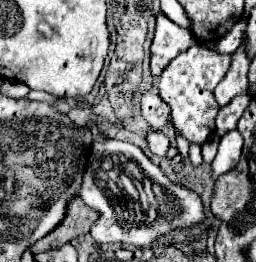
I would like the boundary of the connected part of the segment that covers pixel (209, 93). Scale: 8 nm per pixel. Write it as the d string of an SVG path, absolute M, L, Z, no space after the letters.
M196 44L176 56L176 60L172 60L172 64L168 64L168 68L160 76L158 90L162 100L172 108L172 124L176 128L176 134L192 144L202 146L216 130L214 120L220 112L220 106L214 100L214 88L228 74L230 62L232 54L220 54L202 44Z

